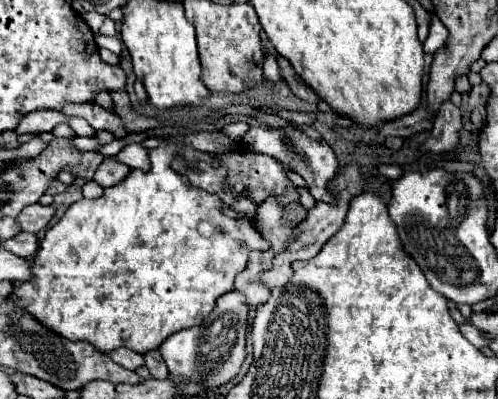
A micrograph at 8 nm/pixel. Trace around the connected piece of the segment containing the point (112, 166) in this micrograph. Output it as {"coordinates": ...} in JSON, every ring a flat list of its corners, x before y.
{"coordinates":[[105,157,103,163,97,167,93,179,101,187,111,187,111,185,119,183,127,173,129,173,129,167,125,167,121,161,117,161,117,157]]}

